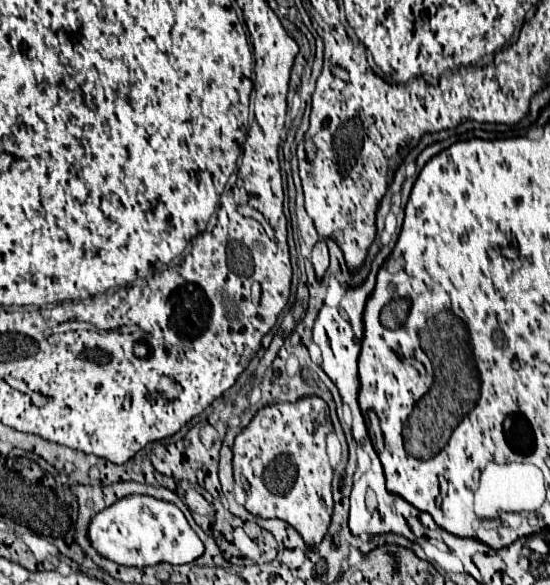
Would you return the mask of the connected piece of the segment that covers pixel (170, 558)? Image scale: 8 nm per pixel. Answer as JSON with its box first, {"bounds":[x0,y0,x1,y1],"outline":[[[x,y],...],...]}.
{"bounds":[89,495,203,567],"outline":[[[149,495],[119,499],[111,507],[97,513],[89,525],[89,539],[101,555],[127,567],[145,567],[165,561],[173,565],[191,563],[203,551],[201,539],[191,529],[179,507]]]}

